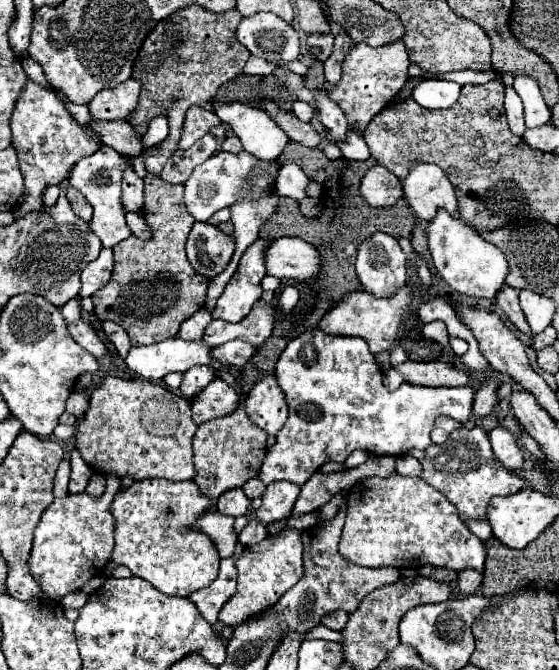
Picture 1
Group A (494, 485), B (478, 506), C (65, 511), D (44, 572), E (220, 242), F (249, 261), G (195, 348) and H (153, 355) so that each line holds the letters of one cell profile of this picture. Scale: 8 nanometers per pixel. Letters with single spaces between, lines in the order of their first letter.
A B
C D
E
F
G H

